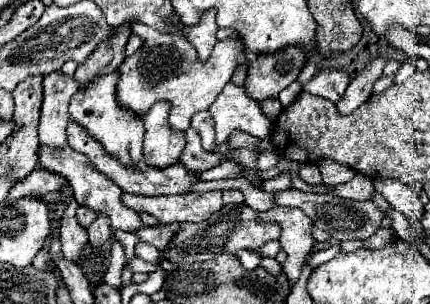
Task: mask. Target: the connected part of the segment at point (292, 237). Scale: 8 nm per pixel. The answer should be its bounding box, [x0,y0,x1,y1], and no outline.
[260,206,316,286]

